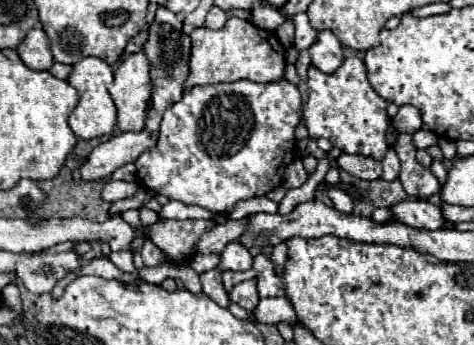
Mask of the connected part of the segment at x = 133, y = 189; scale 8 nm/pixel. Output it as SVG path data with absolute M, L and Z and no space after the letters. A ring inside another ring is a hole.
M109 181L103 189L103 199L105 201L119 201L119 199L125 199L125 197L131 197L135 195L139 189L137 183L127 183L127 181Z

